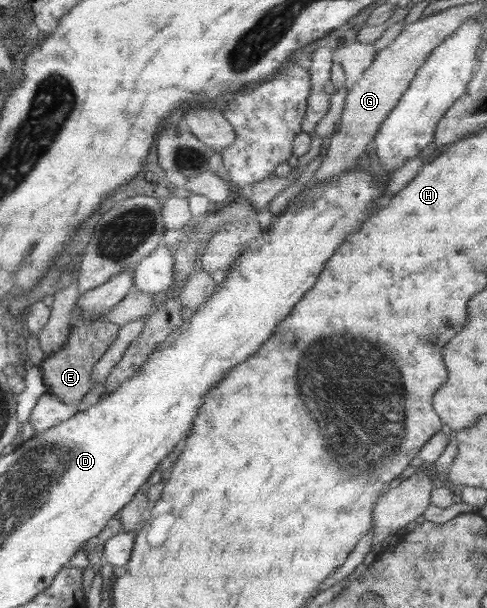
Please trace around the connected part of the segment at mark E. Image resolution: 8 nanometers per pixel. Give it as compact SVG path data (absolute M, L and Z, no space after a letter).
M104 317L96 319L96 321L88 321L88 323L74 318L66 343L53 356L46 356L38 366L42 370L47 392L56 394L57 398L60 398L68 406L78 406L93 387L92 370L94 364L102 358L108 347L116 340L120 327Z

